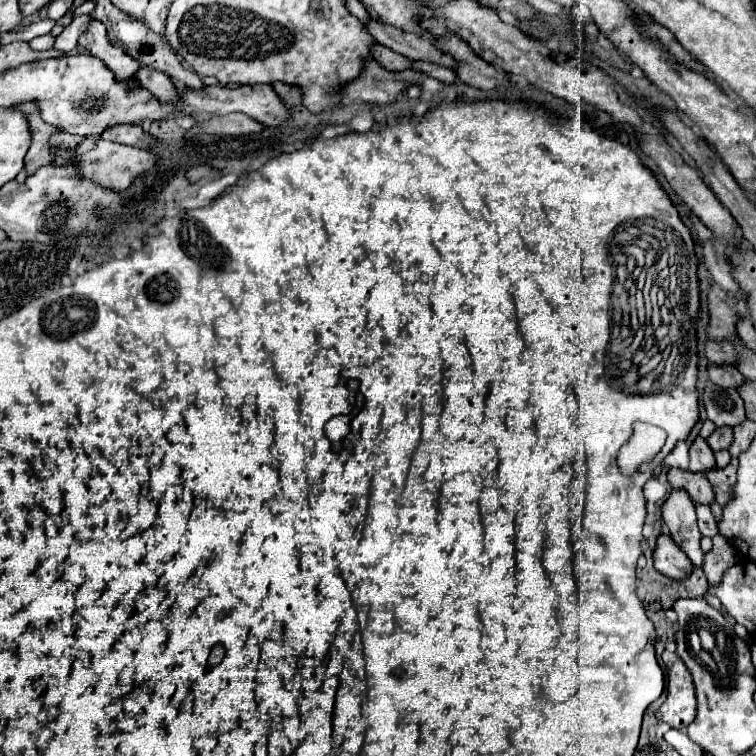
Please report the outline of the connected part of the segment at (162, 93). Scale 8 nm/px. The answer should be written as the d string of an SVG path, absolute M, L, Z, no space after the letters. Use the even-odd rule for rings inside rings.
M139 68L137 72L137 80L143 84L143 88L147 88L157 100L163 100L167 104L177 104L177 100L181 98L179 92L175 90L175 84L169 76L165 76L163 72L157 70L149 70L149 68Z

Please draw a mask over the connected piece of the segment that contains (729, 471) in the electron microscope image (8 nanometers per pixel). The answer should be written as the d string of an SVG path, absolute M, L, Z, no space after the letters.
M731 458L731 462L725 468L705 470L705 478L713 486L715 500L719 504L725 504L731 498L731 484L735 484L737 480L737 458Z

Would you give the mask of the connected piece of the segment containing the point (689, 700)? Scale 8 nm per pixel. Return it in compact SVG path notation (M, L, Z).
M663 652L663 662L667 668L667 700L659 708L659 718L671 728L685 730L695 718L695 688L691 672L675 652Z

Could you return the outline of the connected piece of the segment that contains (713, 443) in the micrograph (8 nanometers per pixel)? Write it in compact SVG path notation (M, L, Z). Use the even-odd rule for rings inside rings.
M729 426L715 428L715 430L713 430L713 434L707 438L709 446L711 446L715 452L717 452L717 450L723 450L723 448L729 448L731 440L733 440L733 432L731 432L731 428L729 428Z

